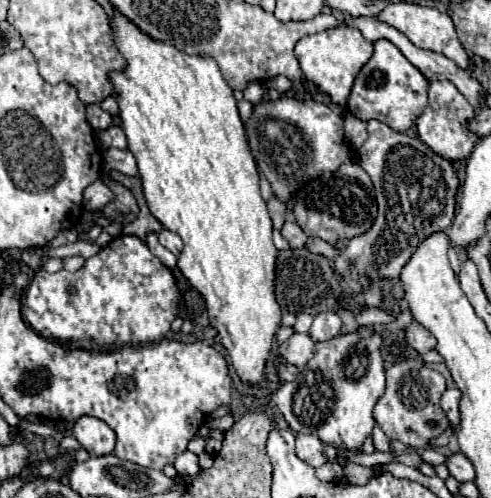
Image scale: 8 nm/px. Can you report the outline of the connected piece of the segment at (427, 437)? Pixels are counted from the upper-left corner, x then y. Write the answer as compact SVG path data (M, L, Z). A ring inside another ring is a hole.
M402 360L386 370L386 392L376 402L374 420L392 440L400 440L412 448L426 448L432 438L448 428L446 414L440 408L440 396L446 390L444 376L416 360Z

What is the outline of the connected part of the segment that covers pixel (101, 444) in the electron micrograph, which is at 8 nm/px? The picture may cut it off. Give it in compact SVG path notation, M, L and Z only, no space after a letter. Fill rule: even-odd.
M92 416L78 418L74 422L72 434L88 450L90 456L106 456L114 452L116 434L106 422L98 418L92 418Z

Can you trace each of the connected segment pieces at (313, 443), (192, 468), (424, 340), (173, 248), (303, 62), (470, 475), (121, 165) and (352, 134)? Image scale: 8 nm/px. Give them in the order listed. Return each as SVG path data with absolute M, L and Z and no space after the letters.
M298 434L296 436L296 452L298 452L300 460L304 460L306 464L310 464L314 468L318 468L326 462L324 444L314 434Z
M186 450L184 454L180 454L180 456L176 458L174 468L176 468L176 470L178 470L178 474L182 474L182 476L184 476L184 474L196 476L196 474L200 472L200 466L198 466L198 456Z
M410 322L404 330L404 338L406 338L406 344L412 346L416 352L426 352L426 350L432 350L434 348L434 336L418 322Z
M162 230L160 234L158 234L158 240L160 240L160 244L164 246L164 248L168 248L172 254L180 254L182 252L182 240L178 238L178 234L174 234L174 232L170 232L170 230Z
M338 24L336 28L316 32L310 36L304 36L296 48L294 48L300 68L308 80L312 80L322 92L326 92L332 102L344 106L352 88L354 78L358 76L360 68L370 60L374 52L374 44L368 42L358 28L348 26L348 24Z
M460 452L450 454L444 464L450 470L450 476L454 476L458 482L474 480L474 466L470 466L470 460L466 456L462 456Z
M108 148L102 154L104 160L104 170L118 170L126 176L136 176L138 174L138 166L136 166L136 158L130 150L118 150L118 148Z
M346 114L344 118L344 132L346 132L346 142L352 146L352 148L358 148L366 142L368 134L366 134L366 124L358 118L354 118L352 114Z

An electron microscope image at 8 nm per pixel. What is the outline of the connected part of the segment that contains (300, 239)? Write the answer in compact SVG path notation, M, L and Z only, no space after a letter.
M288 216L288 220L284 222L284 228L282 228L282 236L290 242L290 246L292 248L304 248L304 244L306 244L306 240L308 240L308 236L306 236L306 232Z

